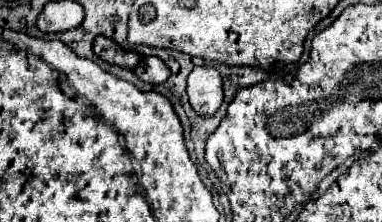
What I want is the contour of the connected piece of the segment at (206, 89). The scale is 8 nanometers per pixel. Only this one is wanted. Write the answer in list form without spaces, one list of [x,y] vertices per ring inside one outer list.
[[[194,67],[188,75],[186,93],[198,115],[214,115],[224,101],[222,77],[214,67]]]

